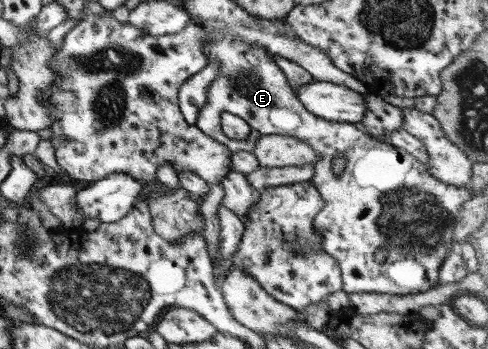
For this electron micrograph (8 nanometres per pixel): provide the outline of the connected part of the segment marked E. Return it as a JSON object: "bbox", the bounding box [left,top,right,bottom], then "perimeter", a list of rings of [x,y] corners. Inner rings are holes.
{"bbox":[194,31,471,295],"perimeter":[[[223,31],[218,33],[210,33],[210,37],[206,37],[206,43],[204,43],[204,56],[208,60],[214,60],[215,64],[218,67],[218,75],[216,79],[210,81],[208,89],[206,89],[206,101],[204,105],[198,112],[196,116],[196,121],[194,126],[196,126],[204,135],[207,135],[209,138],[215,139],[216,143],[224,145],[228,149],[228,159],[231,159],[232,155],[236,155],[238,151],[246,151],[246,153],[253,153],[256,141],[260,136],[266,134],[276,134],[276,135],[285,135],[288,137],[296,138],[304,144],[308,144],[312,150],[318,156],[318,161],[313,165],[313,174],[309,179],[309,182],[314,185],[318,190],[318,193],[321,195],[321,198],[324,200],[324,207],[314,216],[313,219],[313,228],[321,235],[321,249],[326,252],[330,257],[333,257],[338,262],[338,267],[341,273],[341,290],[344,291],[347,295],[350,293],[380,293],[388,295],[414,295],[416,293],[426,292],[428,289],[437,287],[440,283],[438,279],[438,270],[439,267],[443,264],[446,254],[452,248],[457,248],[453,241],[453,227],[459,219],[459,209],[461,205],[468,200],[471,196],[471,190],[467,186],[454,186],[448,185],[432,177],[427,172],[427,167],[425,164],[422,164],[414,157],[411,157],[409,154],[405,154],[403,151],[397,150],[394,147],[387,143],[380,143],[377,138],[374,136],[369,136],[365,134],[358,126],[347,123],[338,123],[323,120],[322,118],[316,117],[313,113],[310,113],[299,101],[298,98],[292,93],[292,88],[289,87],[289,83],[286,81],[286,77],[282,70],[272,61],[272,56],[262,47],[262,45],[256,45],[256,43],[246,43],[244,39],[236,37],[236,35],[230,35],[230,33],[224,33]],[[226,112],[240,119],[244,120],[250,128],[250,133],[246,139],[241,141],[236,141],[233,139],[228,139],[221,130],[220,125],[220,114]],[[336,154],[342,154],[344,156],[344,163],[341,169],[341,172],[335,176],[332,171],[332,158]]]}

